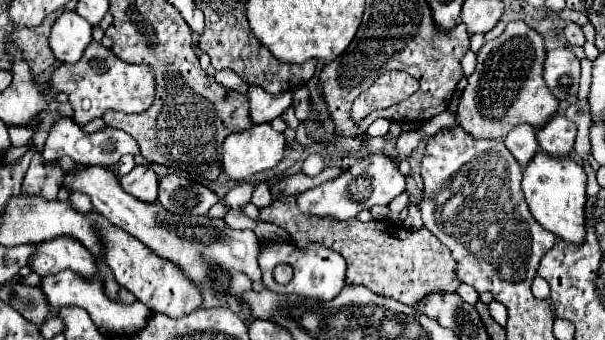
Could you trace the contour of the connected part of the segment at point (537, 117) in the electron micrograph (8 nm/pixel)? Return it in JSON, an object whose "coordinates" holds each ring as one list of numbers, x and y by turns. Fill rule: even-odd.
{"coordinates":[[509,22,499,38,481,46,477,54,477,68,469,76,469,84,459,98,457,124,473,138,485,140,501,140,509,128,519,124,545,126,559,106,543,80,545,56,547,52,541,34,525,22]]}

